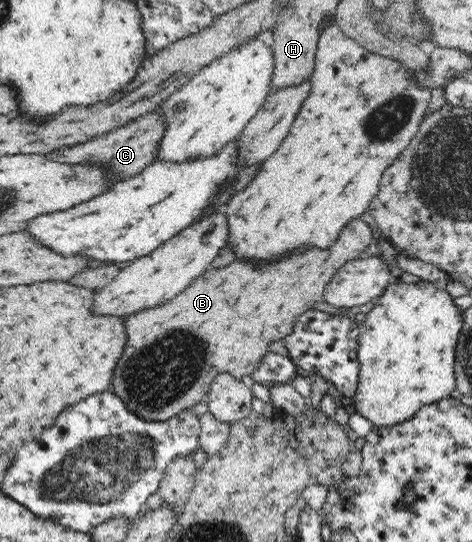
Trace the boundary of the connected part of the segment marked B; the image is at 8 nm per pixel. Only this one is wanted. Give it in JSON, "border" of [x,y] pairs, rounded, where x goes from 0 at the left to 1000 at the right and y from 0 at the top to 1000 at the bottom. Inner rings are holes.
{"border":[[[752,402],[731,419],[731,426],[722,426],[722,434],[718,434],[718,441],[710,445],[710,452],[697,456],[697,459],[689,459],[689,463],[680,463],[680,459],[655,459],[650,467],[621,470],[621,474],[612,474],[612,478],[595,478],[591,485],[574,485],[574,489],[557,489],[557,493],[540,493],[540,489],[528,489],[528,485],[511,485],[511,482],[502,485],[502,482],[498,482],[498,485],[489,485],[489,489],[481,489],[481,493],[439,496],[430,506],[417,511],[409,522],[403,522],[400,530],[394,530],[354,559],[267,583],[261,596],[265,600],[265,614],[269,614],[269,633],[265,633],[261,655],[256,655],[256,662],[252,662],[248,677],[244,677],[239,703],[235,703],[244,729],[265,742],[265,751],[273,760],[282,760],[282,764],[290,766],[299,775],[307,779],[343,779],[377,764],[381,758],[403,756],[413,751],[428,738],[430,725],[447,712],[451,697],[466,688],[489,690],[489,694],[504,701],[515,699],[528,703],[534,688],[551,672],[551,666],[561,662],[566,651],[574,651],[574,637],[593,625],[612,622],[612,618],[621,614],[621,607],[625,607],[629,589],[648,574],[663,572],[669,559],[686,555],[691,526],[703,517],[714,498],[737,482],[769,472],[771,461],[780,452],[786,452],[788,446],[792,446],[792,441],[786,432],[786,423],[769,408],[761,406],[761,402]]]}

